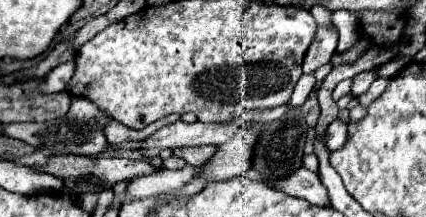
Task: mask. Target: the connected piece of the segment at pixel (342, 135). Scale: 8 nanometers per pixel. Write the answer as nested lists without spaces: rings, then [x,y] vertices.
[[[339,118],[327,126],[327,146],[329,150],[341,150],[347,142],[347,124]]]

